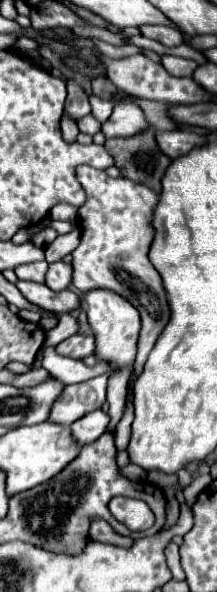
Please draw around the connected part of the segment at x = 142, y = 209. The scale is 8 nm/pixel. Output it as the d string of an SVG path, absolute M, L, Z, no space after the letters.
M91 166L77 168L77 178L87 192L87 202L79 208L77 218L81 228L81 244L73 250L73 284L81 292L109 288L117 294L125 294L127 300L141 312L137 358L133 362L135 380L139 378L151 348L171 316L163 280L149 260L149 248L155 236L151 220L159 194L123 176L109 178L103 170L95 170Z

